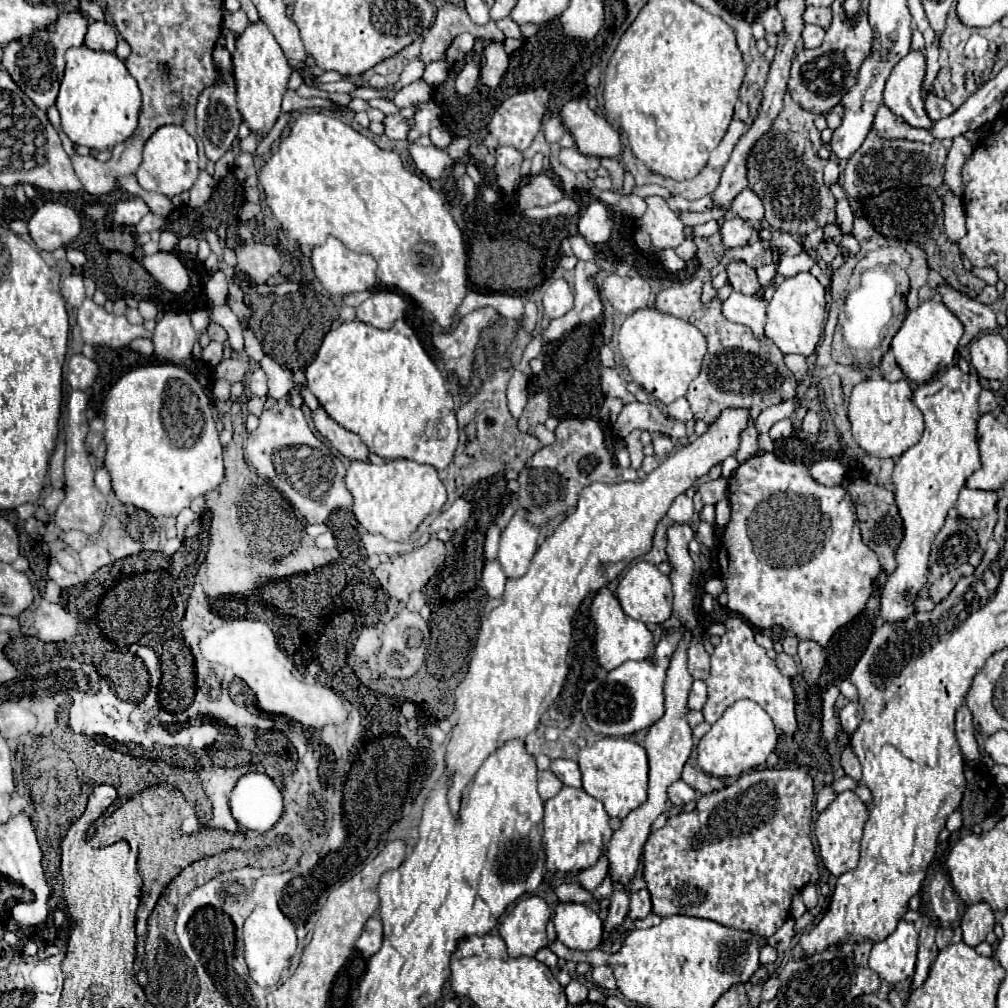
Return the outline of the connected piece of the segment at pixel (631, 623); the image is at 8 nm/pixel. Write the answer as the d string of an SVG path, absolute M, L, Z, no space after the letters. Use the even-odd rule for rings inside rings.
M601 588L591 604L591 616L597 626L597 660L605 670L617 668L627 660L647 660L653 656L653 636L647 626L639 620L633 620L621 610L619 600L609 588Z

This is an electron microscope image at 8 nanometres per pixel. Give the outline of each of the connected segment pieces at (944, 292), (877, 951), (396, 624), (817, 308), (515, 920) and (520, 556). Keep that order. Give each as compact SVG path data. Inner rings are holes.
M937 284L935 286L937 294L941 296L943 304L961 320L961 324L965 326L965 334L959 342L959 350L967 348L967 344L981 332L991 332L997 330L997 322L995 322L995 312L979 302L969 298L967 294L951 288L949 284Z
M901 920L893 934L873 944L869 968L889 984L911 978L917 960L917 938L915 924Z
M401 610L383 628L383 646L379 650L379 670L391 678L413 676L425 656L429 644L429 626L417 614ZM403 662L403 668L399 668Z
M799 272L791 278L785 278L767 306L767 326L765 334L783 354L801 354L809 356L815 352L815 346L821 338L823 324L827 316L827 300L823 284L809 272Z
M539 896L521 898L505 916L499 934L507 944L509 956L535 956L547 946L545 926L551 918L551 908Z
M517 510L499 542L499 564L503 566L507 578L519 578L527 572L537 550L537 540L539 528L527 524L523 510Z

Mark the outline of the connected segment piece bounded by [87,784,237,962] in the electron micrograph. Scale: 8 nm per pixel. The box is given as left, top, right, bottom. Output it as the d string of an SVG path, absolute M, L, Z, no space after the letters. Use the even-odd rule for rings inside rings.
M157 784L149 786L143 792L129 798L121 808L117 808L105 823L96 829L96 834L87 843L93 848L111 846L119 842L121 838L129 842L131 846L137 846L139 854L137 865L139 874L143 878L143 892L141 892L141 904L137 908L137 962L145 958L145 936L147 936L147 918L161 896L161 892L167 888L167 884L189 864L195 860L215 856L223 850L235 848L237 840L233 840L233 833L223 829L201 827L202 833L183 834L181 832L181 806L185 804L183 794L169 786L169 784Z

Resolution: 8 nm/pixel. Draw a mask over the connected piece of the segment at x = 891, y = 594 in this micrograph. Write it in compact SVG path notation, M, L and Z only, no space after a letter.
M951 366L943 374L933 376L929 382L919 384L913 392L913 402L925 416L925 430L921 440L899 456L893 470L893 484L897 486L895 500L903 518L905 538L895 554L897 568L891 576L887 576L881 596L881 618L885 622L905 620L911 612L915 612L913 602L905 598L905 594L919 594L925 586L931 540L941 530L947 512L955 506L965 480L979 468L979 394L981 384L977 374L965 374L959 366Z

